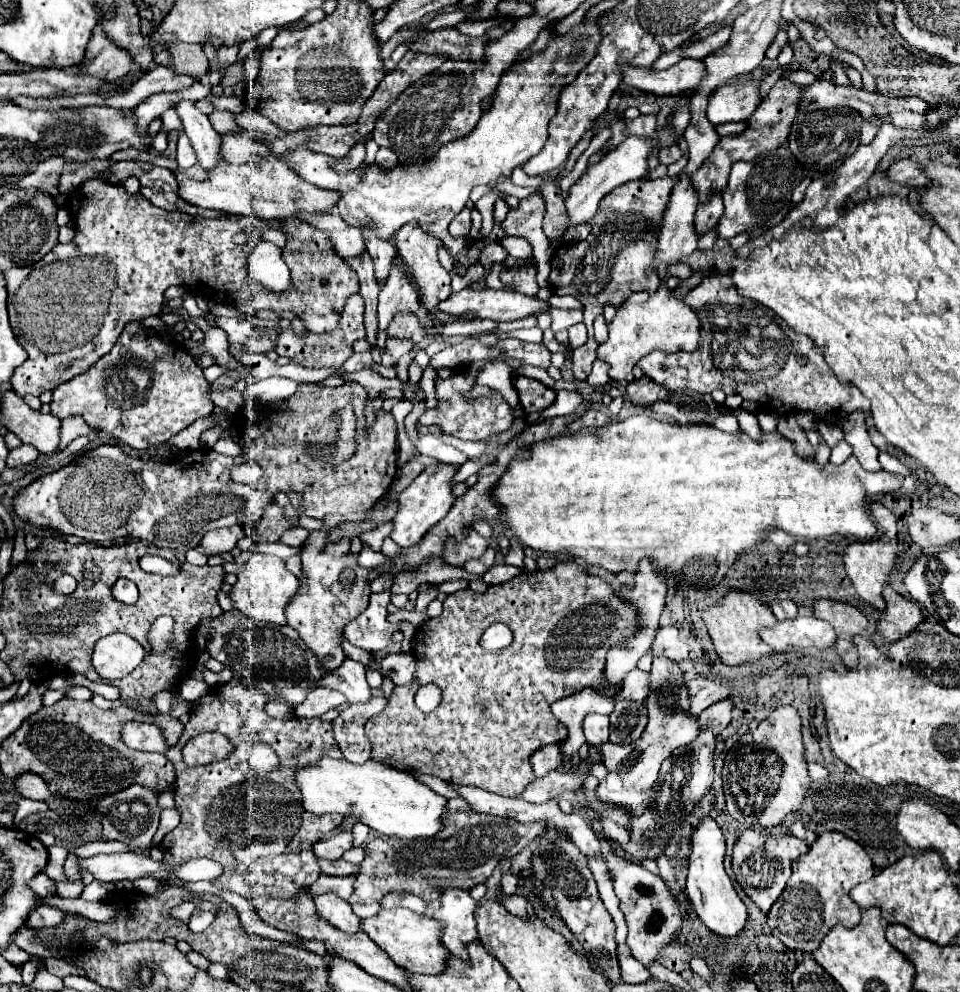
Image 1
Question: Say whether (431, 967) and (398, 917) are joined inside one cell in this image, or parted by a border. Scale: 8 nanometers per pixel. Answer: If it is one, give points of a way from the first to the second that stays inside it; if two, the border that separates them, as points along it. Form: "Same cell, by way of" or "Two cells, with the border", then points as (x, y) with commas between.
Same cell, by way of (401, 932)

